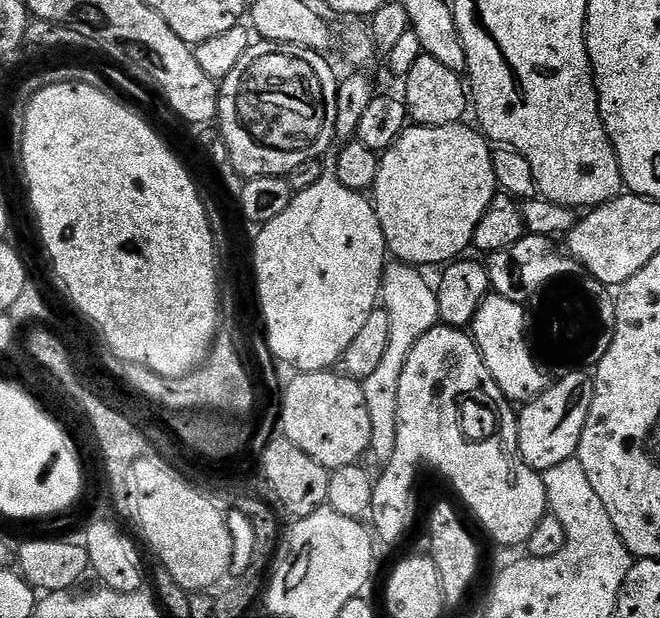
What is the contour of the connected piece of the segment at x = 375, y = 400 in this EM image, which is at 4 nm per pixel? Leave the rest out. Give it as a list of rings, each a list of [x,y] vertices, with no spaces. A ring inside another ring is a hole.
[[[392,262],[385,267],[384,278],[380,285],[382,310],[390,318],[390,342],[386,346],[386,354],[382,363],[374,369],[374,374],[362,382],[366,410],[370,410],[370,426],[372,427],[371,451],[377,452],[381,458],[392,455],[396,445],[396,415],[398,414],[398,382],[402,378],[402,370],[410,350],[431,328],[441,323],[438,310],[436,288],[424,281],[419,267],[403,262]]]

